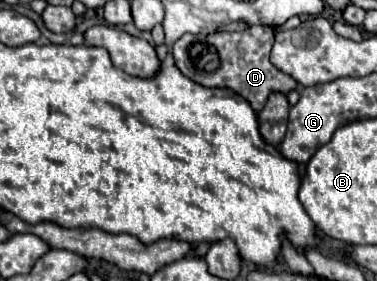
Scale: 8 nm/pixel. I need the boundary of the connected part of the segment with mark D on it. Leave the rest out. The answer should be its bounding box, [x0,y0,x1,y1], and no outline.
[171,25,297,111]

